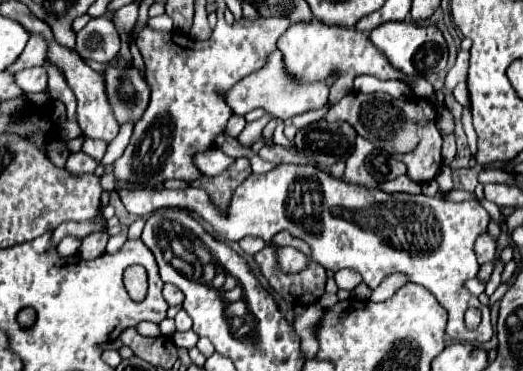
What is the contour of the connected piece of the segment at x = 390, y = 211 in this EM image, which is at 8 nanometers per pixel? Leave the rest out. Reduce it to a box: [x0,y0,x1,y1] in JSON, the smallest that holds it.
[120,164,492,342]

